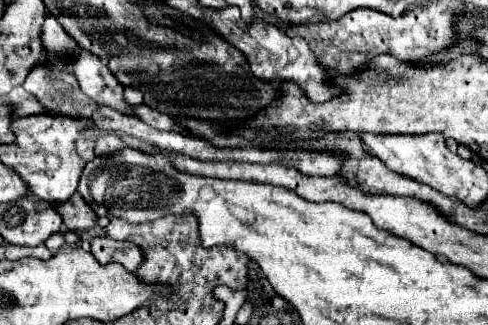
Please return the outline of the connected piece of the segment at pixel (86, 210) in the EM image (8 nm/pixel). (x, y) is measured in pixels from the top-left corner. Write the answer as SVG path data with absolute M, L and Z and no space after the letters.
M73 194L73 198L69 198L69 202L57 206L55 210L61 214L63 224L69 230L89 230L89 228L97 226L99 216L91 210L89 204L83 202L83 198L79 194Z

